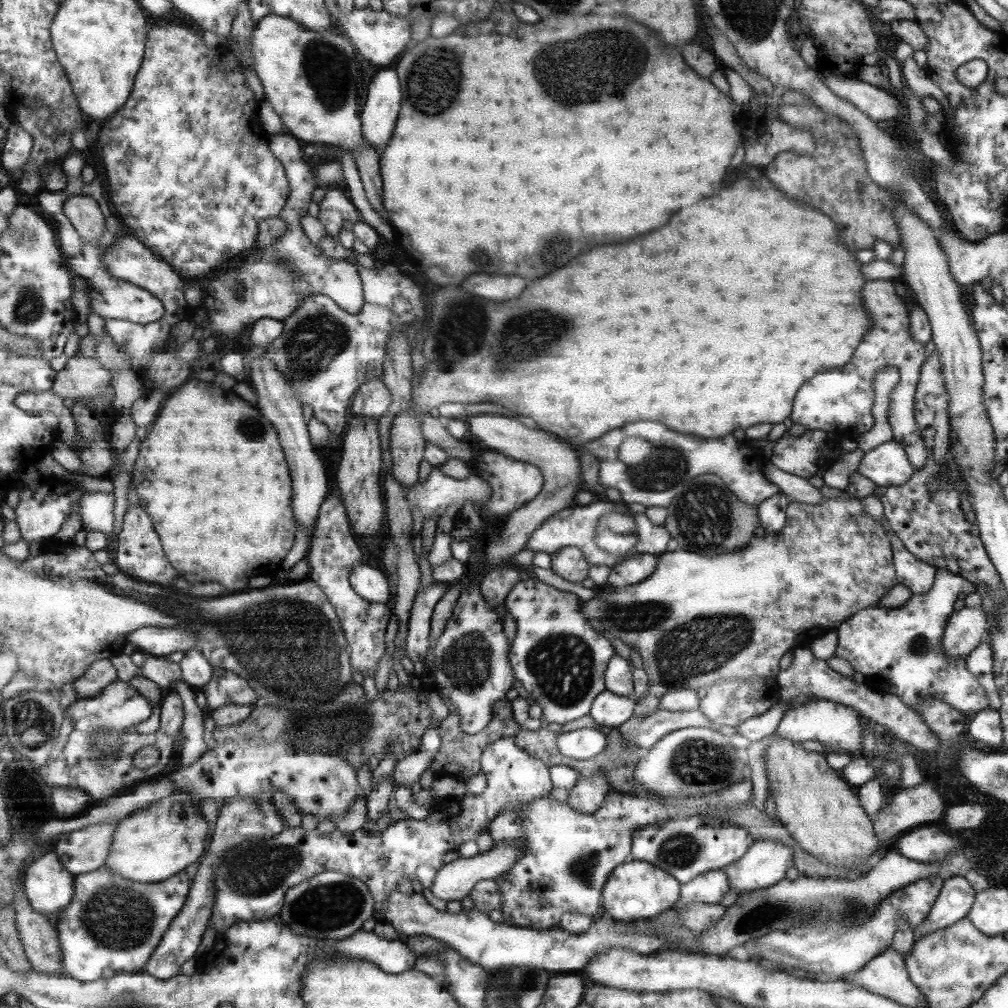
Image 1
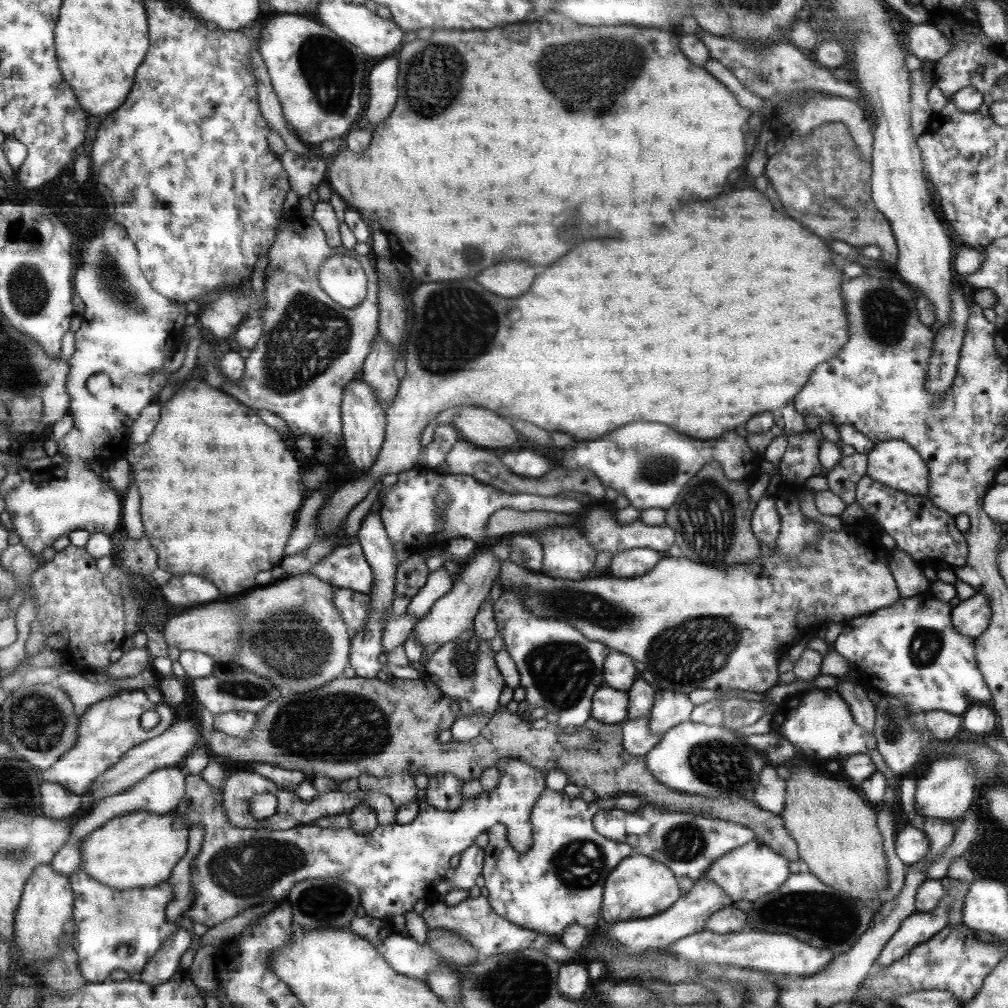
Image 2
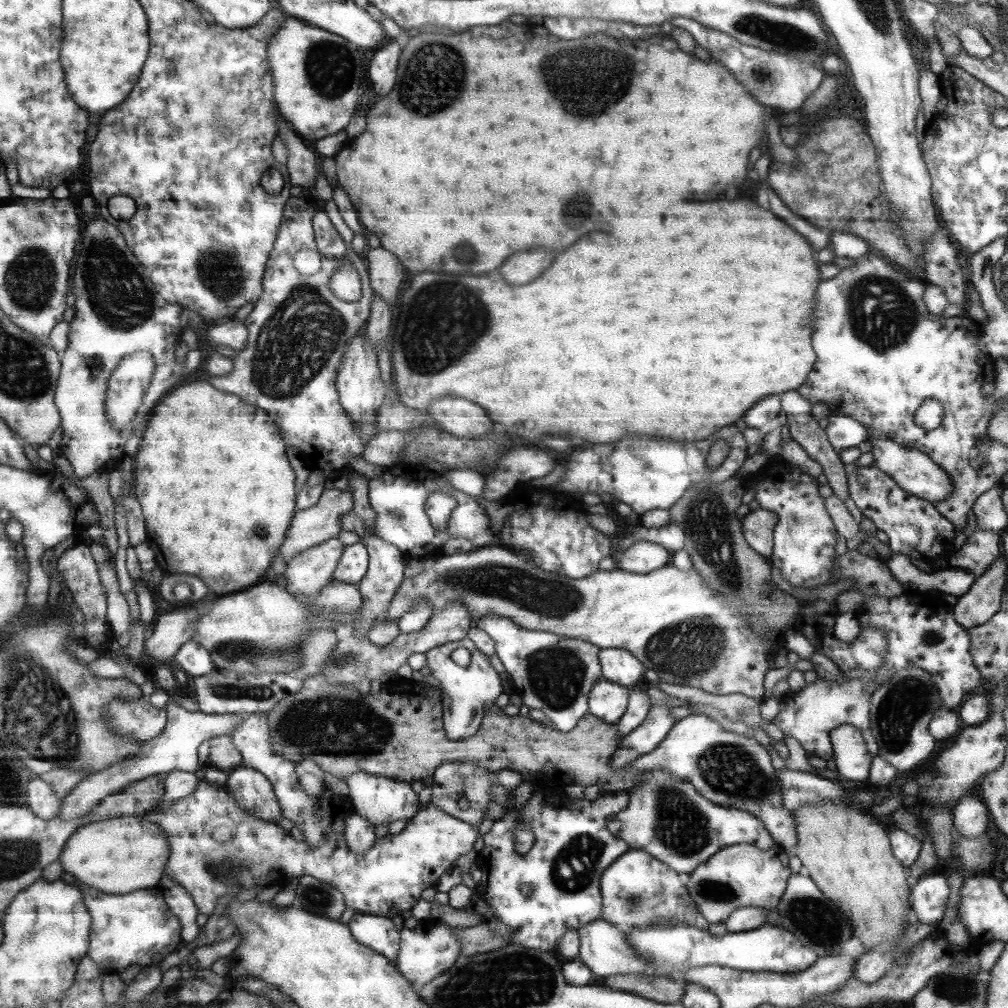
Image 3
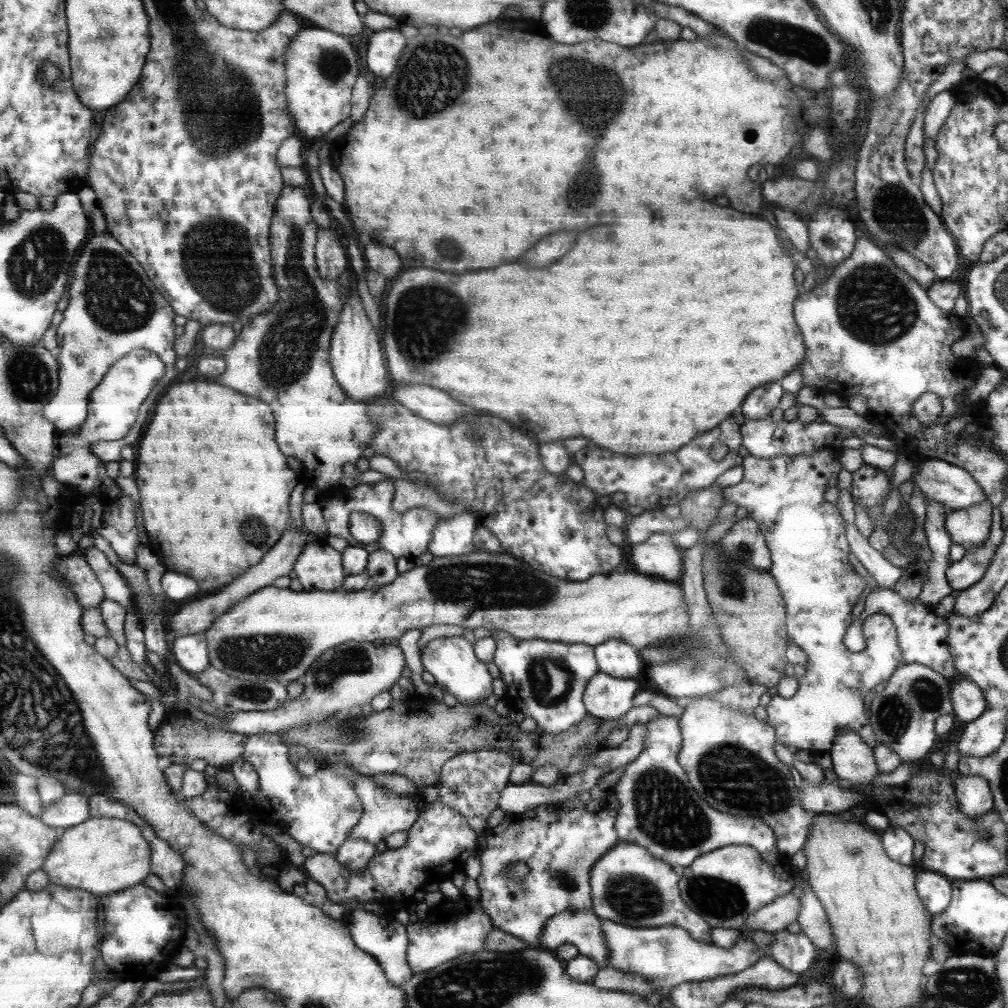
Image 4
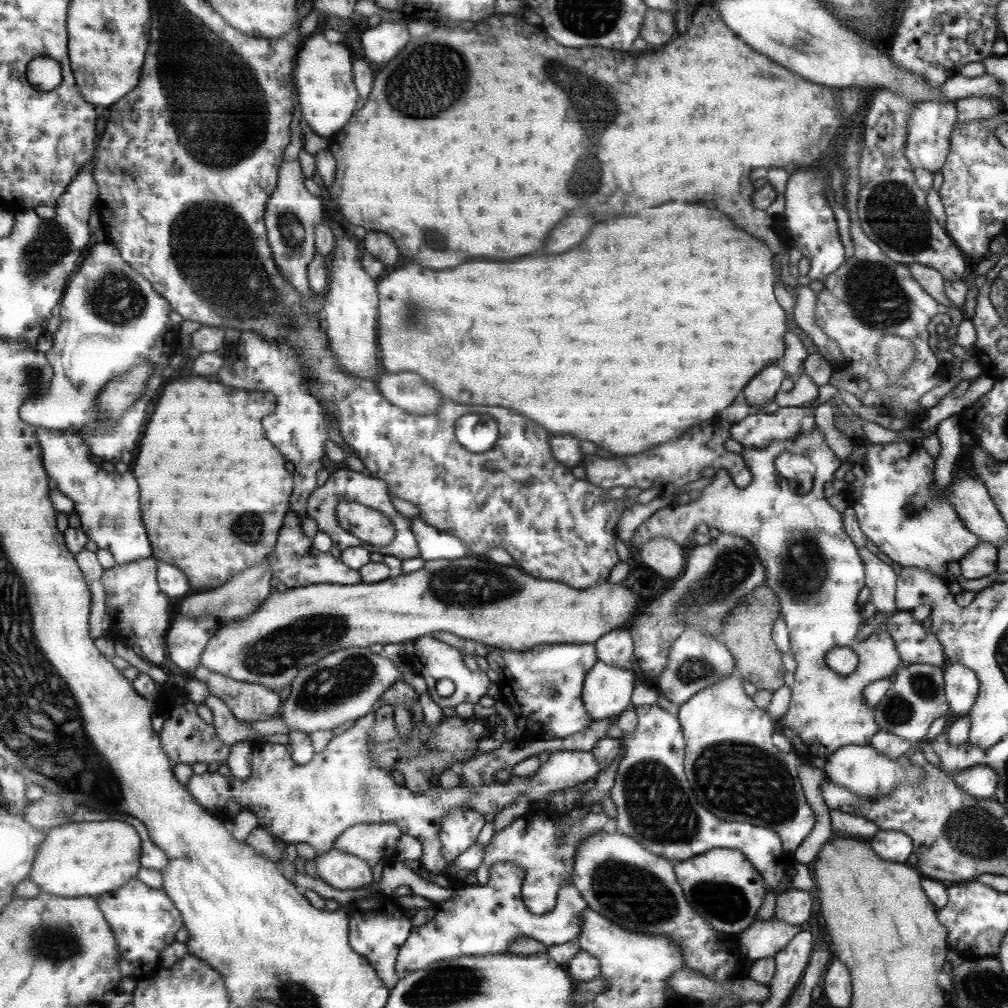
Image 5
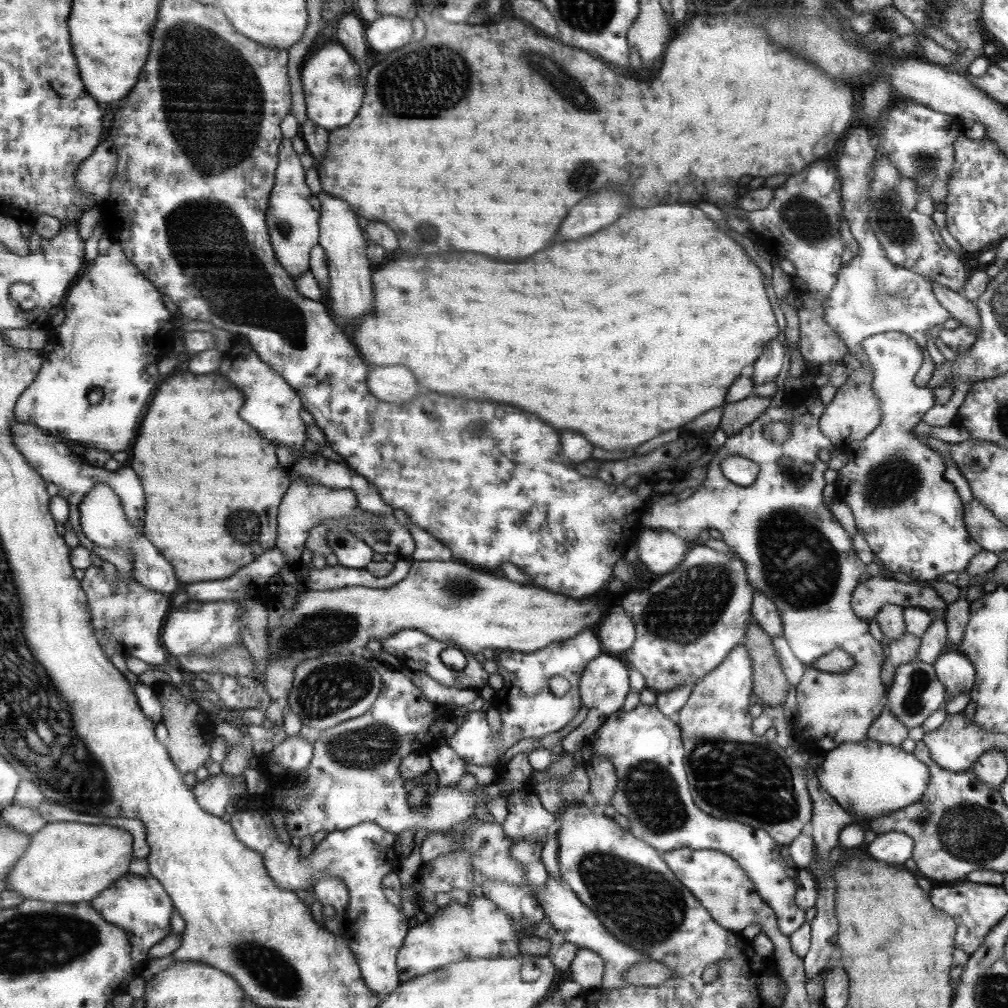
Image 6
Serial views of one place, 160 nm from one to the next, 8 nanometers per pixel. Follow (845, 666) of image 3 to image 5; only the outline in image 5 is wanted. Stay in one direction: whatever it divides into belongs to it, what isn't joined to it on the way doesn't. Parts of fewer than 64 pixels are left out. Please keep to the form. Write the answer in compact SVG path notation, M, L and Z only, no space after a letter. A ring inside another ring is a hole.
M813 425L806 433L797 433L792 439L771 441L759 448L742 447L740 453L749 468L752 479L743 488L739 488L730 479L726 470L714 471L711 481L700 492L699 500L689 501L687 504L668 504L657 509L647 520L643 520L630 538L631 546L639 550L648 540L656 536L667 536L679 544L687 542L687 536L694 533L697 524L705 524L713 533L732 534L742 536L757 552L759 564L765 572L764 584L774 591L779 603L780 617L785 621L788 630L789 650L795 659L796 667L793 671L794 681L790 688L790 702L785 715L774 718L775 730L783 735L791 745L792 752L798 755L804 763L815 758L825 759L839 747L848 745L868 746L870 740L878 732L875 724L873 708L867 706L861 692L863 688L874 680L891 678L901 667L896 645L892 636L887 634L884 626L874 629L867 638L859 641L859 632L863 632L863 603L859 603L859 592L863 592L866 585L866 564L859 556L857 548L846 533L843 524L843 513L831 500L827 500L830 491L823 489L823 484L833 480L833 472L840 466L840 461L833 451L827 447L823 433L817 425ZM795 448L795 452L807 450L809 458L815 464L813 487L807 494L787 492L787 482L781 480L778 472L773 470L773 461L780 452L787 452ZM833 647L849 647L858 656L858 663L851 674L835 674L827 668L823 655Z

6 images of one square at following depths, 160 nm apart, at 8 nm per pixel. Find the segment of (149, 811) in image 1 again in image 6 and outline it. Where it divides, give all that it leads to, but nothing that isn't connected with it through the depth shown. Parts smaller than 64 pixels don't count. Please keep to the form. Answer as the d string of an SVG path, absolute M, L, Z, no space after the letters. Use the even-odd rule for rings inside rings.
M88 822L47 823L33 835L31 848L15 863L6 886L18 892L24 900L43 900L43 902L87 903L97 899L103 891L113 886L117 880L129 872L129 864L134 858L134 837L125 828L94 824Z

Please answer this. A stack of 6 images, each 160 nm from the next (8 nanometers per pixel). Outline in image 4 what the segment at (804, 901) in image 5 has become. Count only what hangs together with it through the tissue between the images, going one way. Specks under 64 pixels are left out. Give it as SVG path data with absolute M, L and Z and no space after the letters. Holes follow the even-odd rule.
M795 891L789 892L747 915L740 931L764 930L772 933L784 931L788 924L797 920L799 909L798 896Z

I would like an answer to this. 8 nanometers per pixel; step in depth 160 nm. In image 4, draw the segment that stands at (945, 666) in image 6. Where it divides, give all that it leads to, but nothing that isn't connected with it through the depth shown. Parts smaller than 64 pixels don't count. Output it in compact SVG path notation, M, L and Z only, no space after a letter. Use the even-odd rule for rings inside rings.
M957 676L950 685L952 716L964 723L973 722L985 710L981 689L971 680Z

